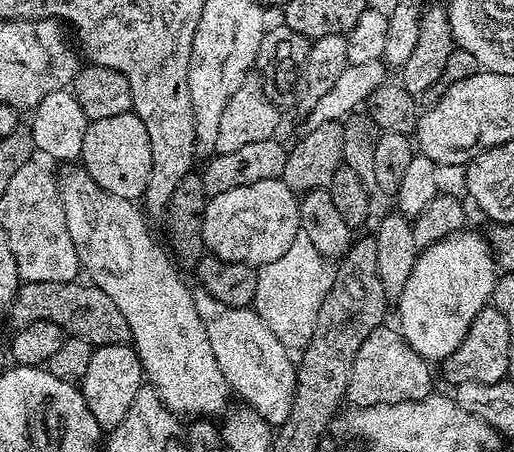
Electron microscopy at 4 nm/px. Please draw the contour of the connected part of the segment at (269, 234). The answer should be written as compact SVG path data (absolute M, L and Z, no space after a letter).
M282 179L257 181L253 185L241 185L241 189L229 189L229 193L210 196L204 205L203 246L210 254L225 261L247 263L258 269L264 263L277 261L277 257L293 245L293 237L300 234L299 199Z

